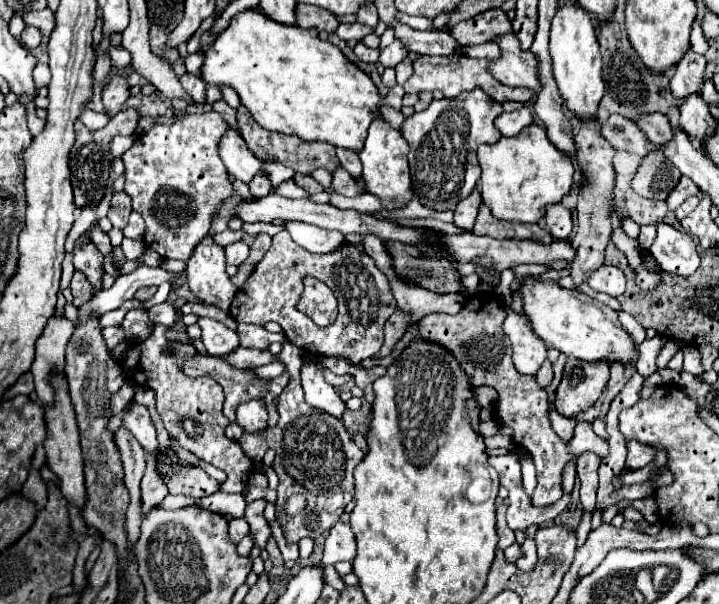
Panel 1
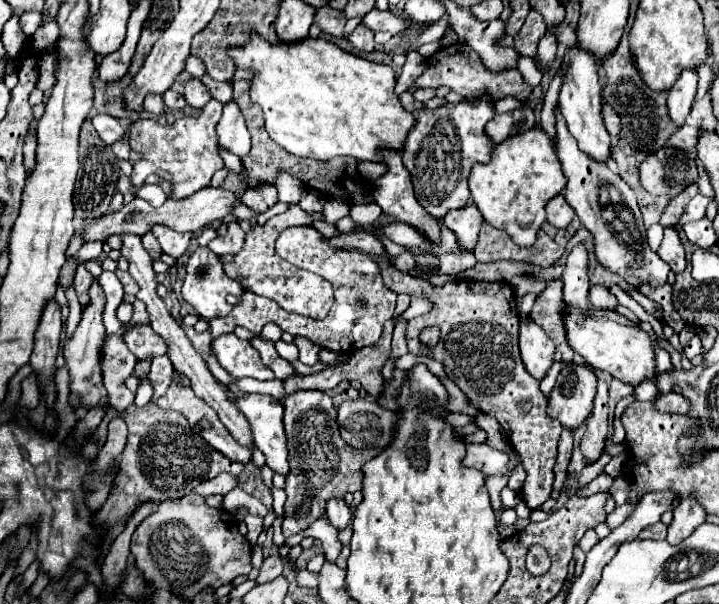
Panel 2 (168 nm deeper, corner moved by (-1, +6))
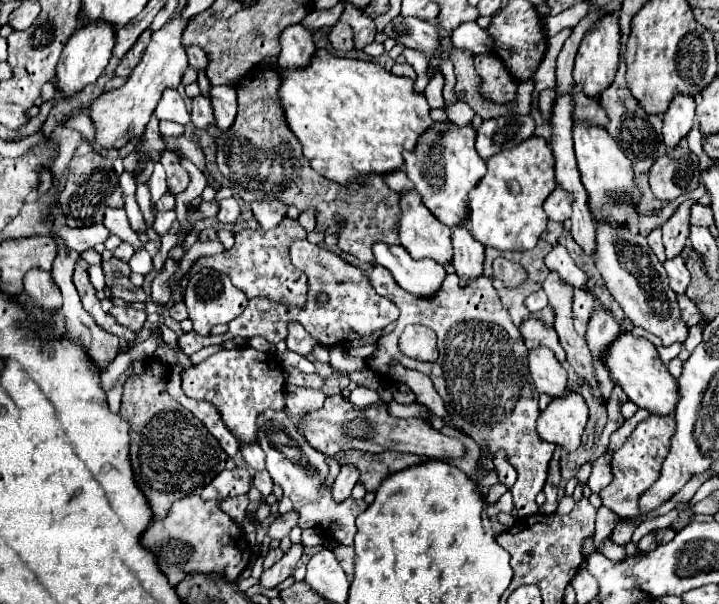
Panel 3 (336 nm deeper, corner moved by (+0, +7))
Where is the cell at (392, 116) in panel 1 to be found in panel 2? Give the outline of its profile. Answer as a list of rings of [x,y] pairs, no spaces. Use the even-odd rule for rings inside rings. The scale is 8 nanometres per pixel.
[[[415,50],[407,52],[407,60],[405,60],[405,64],[401,68],[399,78],[397,78],[397,86],[394,89],[395,94],[401,94],[407,88],[411,88],[413,82],[415,82],[415,76],[419,76],[425,70],[425,64],[427,64],[425,58],[421,58]]]

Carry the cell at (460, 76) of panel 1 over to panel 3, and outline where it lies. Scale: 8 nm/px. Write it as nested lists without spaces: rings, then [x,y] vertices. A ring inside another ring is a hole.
[[[492,53],[478,55],[474,59],[474,63],[476,63],[476,71],[482,77],[482,93],[488,99],[492,99],[496,103],[506,103],[506,101],[514,99],[518,85],[496,55],[492,55]]]

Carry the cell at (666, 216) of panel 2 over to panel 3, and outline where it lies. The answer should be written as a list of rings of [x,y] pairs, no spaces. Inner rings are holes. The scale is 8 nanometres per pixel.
[[[686,201],[678,207],[678,211],[670,217],[668,223],[664,223],[664,247],[666,247],[666,259],[672,259],[682,253],[686,247],[686,239],[690,235],[690,207],[692,203]]]

